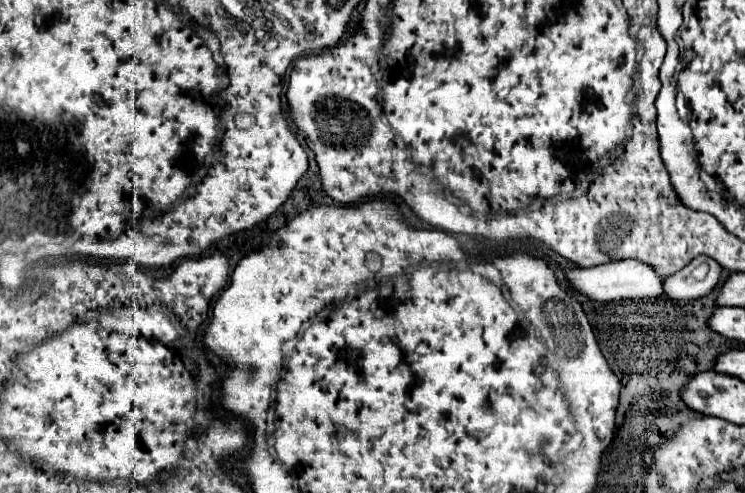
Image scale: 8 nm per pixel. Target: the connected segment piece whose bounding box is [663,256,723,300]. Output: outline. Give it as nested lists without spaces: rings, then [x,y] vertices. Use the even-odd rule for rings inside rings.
[[[697,256],[683,270],[679,270],[673,276],[663,280],[663,292],[669,298],[673,298],[673,300],[691,300],[691,298],[705,296],[707,292],[711,292],[715,288],[715,284],[719,282],[721,272],[723,272],[723,268],[717,262],[709,260],[707,256]],[[699,264],[707,264],[709,266],[705,278],[701,278],[701,280],[693,278],[693,270]]]

